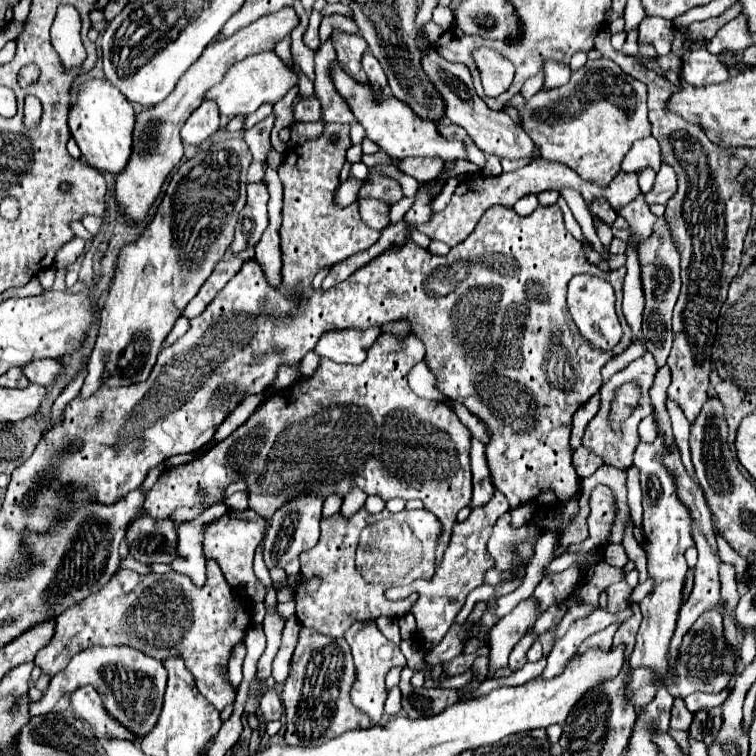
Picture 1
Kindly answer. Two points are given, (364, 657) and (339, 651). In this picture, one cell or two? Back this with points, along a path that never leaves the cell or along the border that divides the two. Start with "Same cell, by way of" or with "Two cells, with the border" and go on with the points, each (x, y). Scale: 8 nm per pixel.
Two cells, with the border (344, 637), (352, 653), (356, 673), (350, 690), (350, 698), (353, 705), (359, 711), (368, 715), (372, 724)

